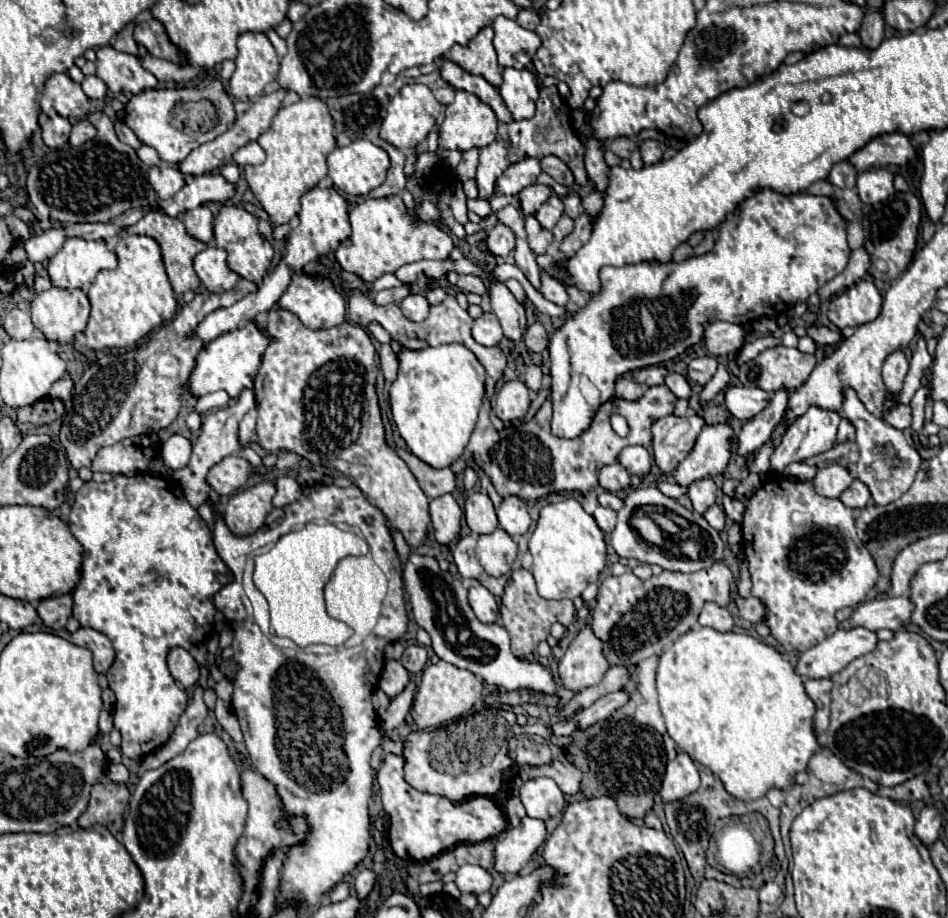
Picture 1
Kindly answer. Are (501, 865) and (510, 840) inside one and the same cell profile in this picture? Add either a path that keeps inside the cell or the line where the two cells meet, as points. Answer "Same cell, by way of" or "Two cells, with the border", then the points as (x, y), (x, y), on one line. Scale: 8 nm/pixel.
Same cell, by way of (503, 853)

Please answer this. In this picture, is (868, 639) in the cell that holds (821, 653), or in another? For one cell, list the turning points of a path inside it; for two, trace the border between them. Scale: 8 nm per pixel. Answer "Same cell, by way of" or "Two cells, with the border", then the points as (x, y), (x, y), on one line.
Same cell, by way of (849, 642), (868, 640)

